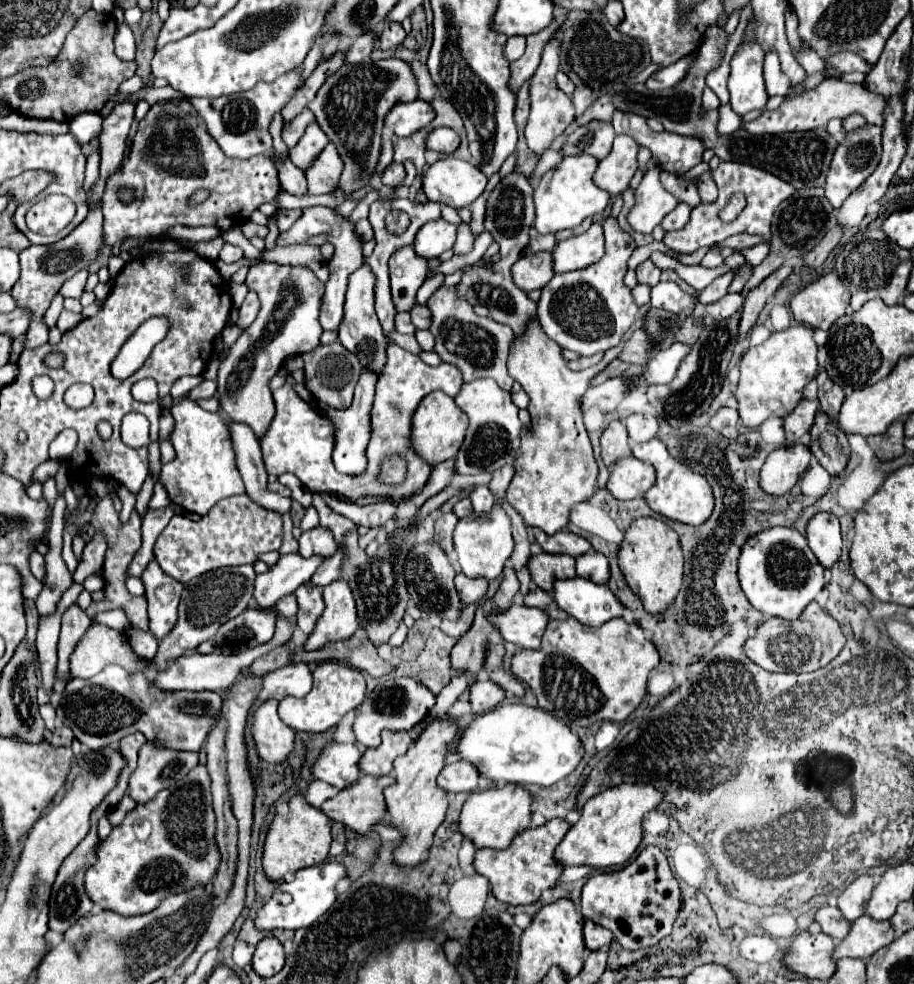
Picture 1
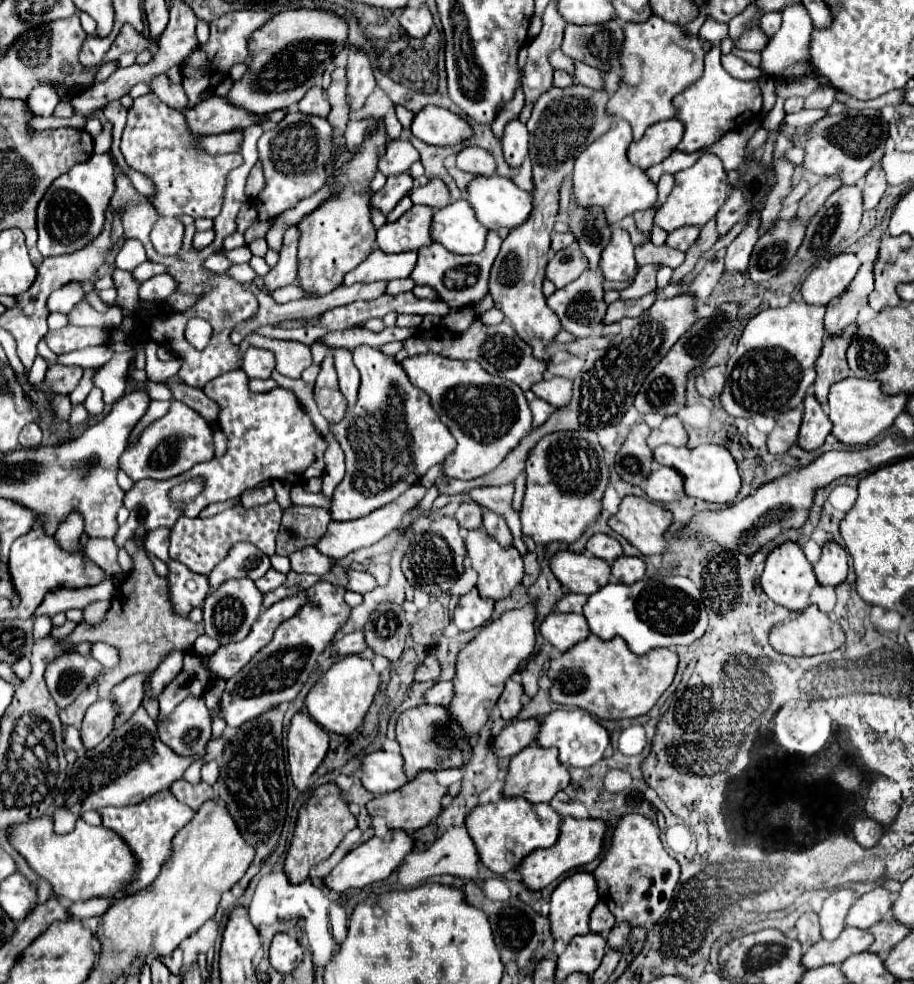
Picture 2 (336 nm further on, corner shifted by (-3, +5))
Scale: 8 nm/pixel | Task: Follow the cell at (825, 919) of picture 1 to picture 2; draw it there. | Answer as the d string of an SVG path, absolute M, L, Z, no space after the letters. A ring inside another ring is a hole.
M813 912L803 914L803 916L797 920L795 928L797 928L797 940L801 942L803 948L807 948L807 946L815 944L817 940L821 940L821 936L819 936L817 914L813 914Z

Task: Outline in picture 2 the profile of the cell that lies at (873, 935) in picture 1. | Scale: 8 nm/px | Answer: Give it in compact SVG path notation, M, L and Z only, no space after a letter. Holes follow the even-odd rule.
M845 928L837 940L815 942L801 958L805 968L819 968L825 964L841 964L845 958L865 952L873 942L873 936L867 930Z

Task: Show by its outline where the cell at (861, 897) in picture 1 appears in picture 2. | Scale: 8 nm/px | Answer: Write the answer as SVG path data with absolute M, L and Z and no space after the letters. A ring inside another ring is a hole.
M835 890L825 900L821 912L819 912L819 924L821 924L821 938L823 940L835 940L845 922L845 914L849 912L849 906L853 904L855 892L853 890Z

